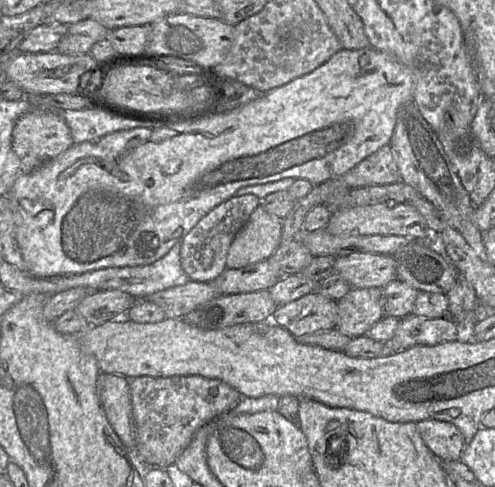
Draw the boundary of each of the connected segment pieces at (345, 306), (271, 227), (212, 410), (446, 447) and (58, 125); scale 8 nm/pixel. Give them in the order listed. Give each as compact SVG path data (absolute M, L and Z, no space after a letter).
M352 288L337 302L338 319L335 329L350 338L357 338L384 317L381 289Z
M261 203L232 241L226 269L239 269L269 259L279 247L281 237L281 221L271 216Z
M199 375L150 377L129 380L137 453L150 467L169 469L205 424L215 422L241 400L238 390L218 379Z
M430 419L419 421L416 426L423 442L440 462L461 459L464 437L455 425Z
M34 107L20 117L12 133L12 149L20 159L20 173L28 173L40 167L73 145L74 141L65 120L56 110L42 107Z

